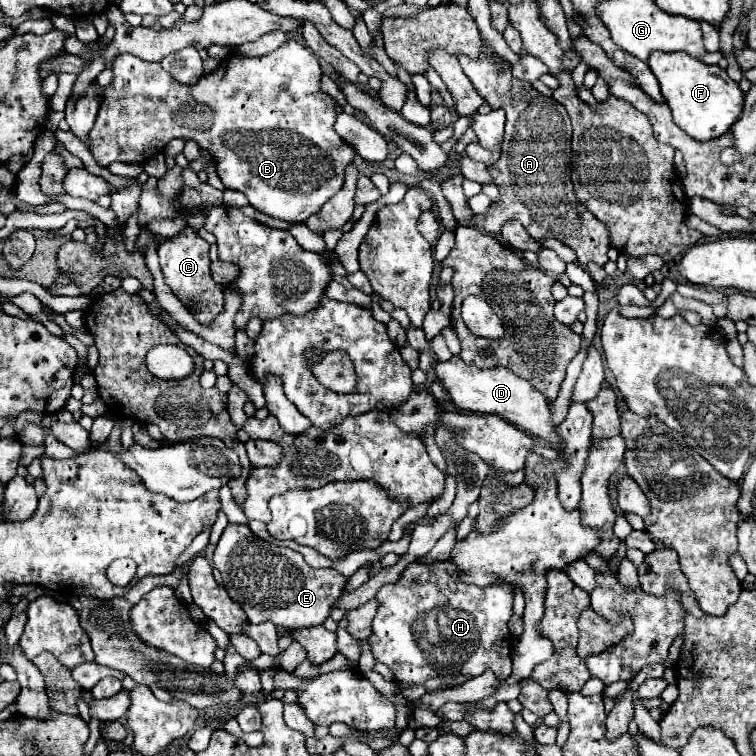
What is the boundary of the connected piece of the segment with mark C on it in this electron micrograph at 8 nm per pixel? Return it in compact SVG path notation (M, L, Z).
M187 228L175 238L161 240L159 248L159 260L165 284L171 288L171 292L187 306L187 310L195 316L199 324L211 326L217 314L223 312L223 286L215 284L209 272L209 244L197 236L195 230Z

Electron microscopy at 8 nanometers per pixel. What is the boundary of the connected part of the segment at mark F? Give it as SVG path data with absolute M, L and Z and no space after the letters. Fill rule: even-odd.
M653 52L647 64L659 80L661 94L673 112L673 120L695 140L705 142L723 136L743 112L743 90L719 66L707 66L685 52Z

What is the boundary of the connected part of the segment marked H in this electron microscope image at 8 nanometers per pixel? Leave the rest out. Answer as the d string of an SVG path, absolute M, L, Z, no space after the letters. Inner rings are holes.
M433 562L433 564L409 564L397 578L397 582L389 582L389 584L383 584L379 588L379 592L375 594L375 600L379 602L379 610L377 610L377 616L373 620L373 634L369 638L369 644L371 644L371 650L373 650L373 656L377 662L383 662L387 664L397 682L401 684L411 684L411 682L417 682L417 684L423 684L427 690L437 690L437 688L451 688L451 686L457 686L461 684L461 676L479 676L483 674L487 668L493 670L497 674L497 678L505 680L511 676L511 632L509 632L509 618L511 618L511 608L513 608L513 588L507 584L507 582L499 582L499 584L491 584L491 586L473 586L473 584L465 584L459 580L457 576L457 570L453 568L451 562Z

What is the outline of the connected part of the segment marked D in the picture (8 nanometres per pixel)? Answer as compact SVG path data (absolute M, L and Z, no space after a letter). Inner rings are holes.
M453 356L447 362L436 361L433 370L459 410L475 414L497 414L503 416L503 420L507 420L509 424L535 438L541 438L547 444L561 444L561 436L557 436L557 424L551 420L549 400L537 388L533 388L529 380L519 378L509 368L495 366L489 370L481 370L475 366L467 366L459 356Z

